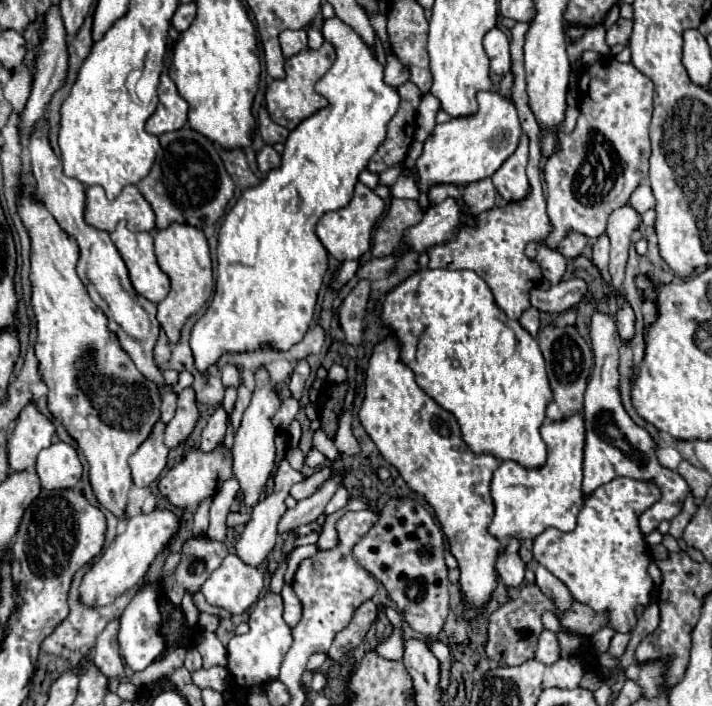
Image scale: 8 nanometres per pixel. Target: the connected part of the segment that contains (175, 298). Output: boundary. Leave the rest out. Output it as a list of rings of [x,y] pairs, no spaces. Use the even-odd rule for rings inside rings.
[[[170,223],[170,227],[158,229],[154,233],[154,247],[156,247],[158,265],[172,281],[168,297],[158,303],[158,323],[162,325],[170,341],[176,343],[180,339],[180,329],[184,321],[190,315],[194,315],[208,301],[212,293],[214,279],[212,279],[210,249],[202,229],[188,223]]]

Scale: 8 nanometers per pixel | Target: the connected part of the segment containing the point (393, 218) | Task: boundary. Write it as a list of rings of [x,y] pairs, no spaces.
[[[392,199],[386,217],[378,223],[374,241],[372,241],[372,257],[388,257],[398,247],[404,229],[416,225],[422,219],[422,211],[412,199]]]

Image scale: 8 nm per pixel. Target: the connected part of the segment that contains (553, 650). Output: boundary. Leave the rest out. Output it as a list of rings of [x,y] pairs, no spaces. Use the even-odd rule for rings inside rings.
[[[544,631],[540,635],[540,643],[538,643],[538,651],[534,655],[538,661],[542,663],[556,663],[558,657],[560,657],[560,649],[558,649],[558,641],[556,641],[556,635],[552,631]]]

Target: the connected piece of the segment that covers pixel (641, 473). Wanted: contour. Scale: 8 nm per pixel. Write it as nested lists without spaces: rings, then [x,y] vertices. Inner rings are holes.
[[[596,313],[592,317],[590,325],[590,337],[592,337],[592,349],[594,349],[594,371],[588,379],[586,395],[584,395],[584,425],[586,425],[586,445],[584,445],[584,485],[582,493],[590,497],[598,485],[604,485],[616,477],[632,477],[640,481],[650,481],[660,487],[662,497],[648,507],[640,515],[640,529],[644,533],[650,533],[658,527],[664,519],[674,519],[684,505],[688,485],[686,481],[676,473],[658,463],[656,457],[656,443],[644,431],[638,427],[630,415],[624,411],[620,393],[618,393],[618,331],[616,323],[610,315]]]

